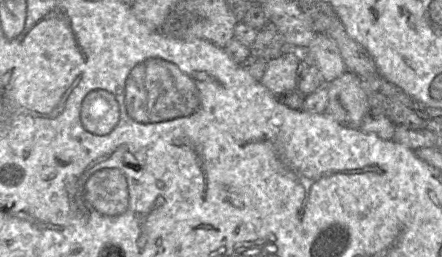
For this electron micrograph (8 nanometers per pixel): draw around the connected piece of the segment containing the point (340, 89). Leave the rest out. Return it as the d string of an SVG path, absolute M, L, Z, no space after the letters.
M345 72L327 84L328 105L324 113L340 124L360 129L363 117L371 110L362 79L353 72Z

